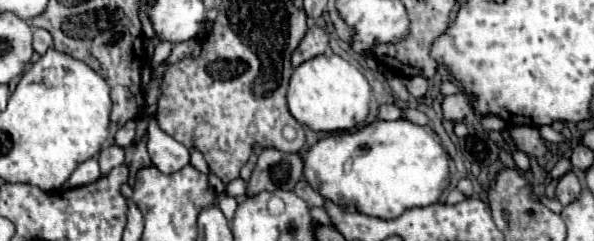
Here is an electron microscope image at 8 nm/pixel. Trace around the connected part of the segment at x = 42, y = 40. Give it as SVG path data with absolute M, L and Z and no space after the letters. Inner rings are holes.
M35 28L33 30L33 50L43 56L47 52L47 48L53 46L53 38L47 30L41 30L41 28Z

